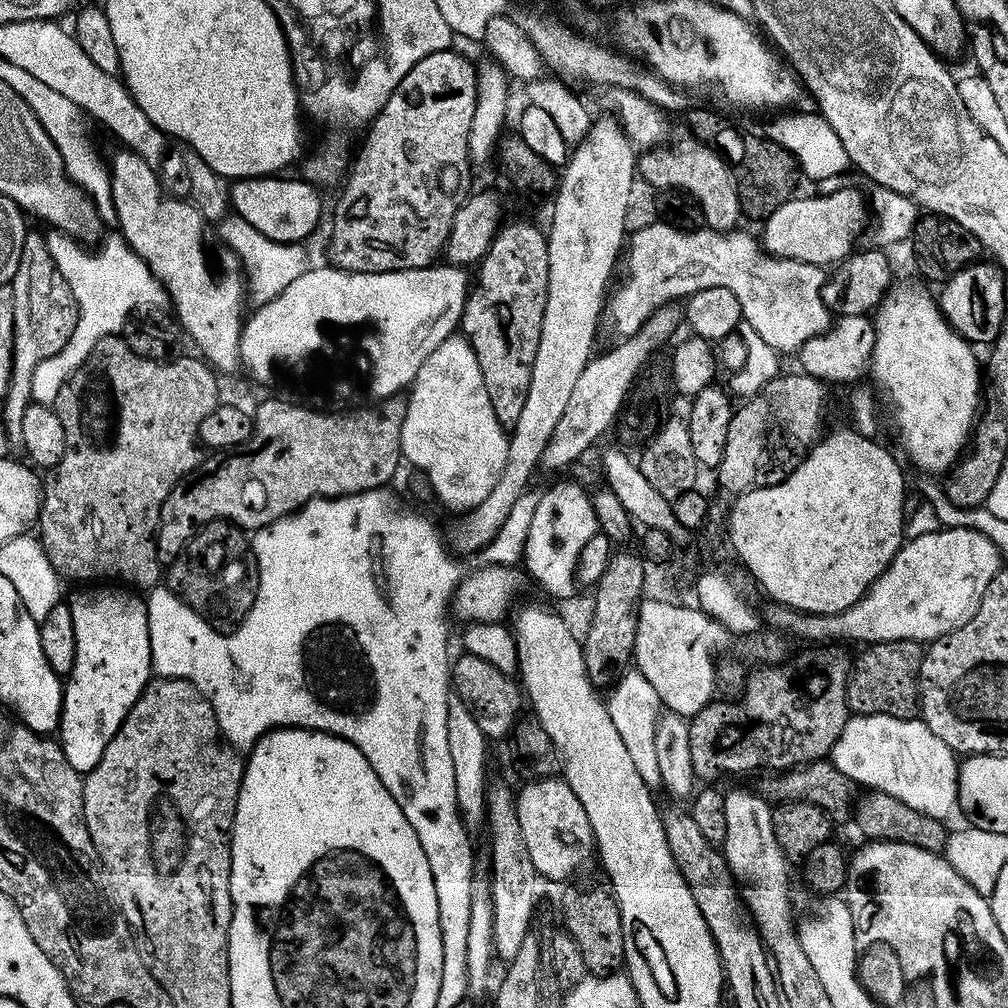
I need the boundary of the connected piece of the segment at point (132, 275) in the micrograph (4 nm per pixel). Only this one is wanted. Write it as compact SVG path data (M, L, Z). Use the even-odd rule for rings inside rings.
M52 230L49 233L46 239L50 258L54 258L56 269L70 286L80 310L80 317L76 319L76 333L70 342L66 342L57 356L51 356L40 363L39 378L32 381L33 401L52 406L56 403L57 386L63 384L88 357L88 349L96 343L97 334L119 333L128 315L139 304L156 304L160 299L165 299L166 293L160 281L148 269L146 261L140 259L140 255L133 252L123 239L115 238L109 244L101 243L100 252L92 252L96 250L89 250L81 241L73 240L62 232Z

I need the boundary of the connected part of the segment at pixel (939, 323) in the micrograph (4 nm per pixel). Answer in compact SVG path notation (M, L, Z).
M899 284L889 291L874 313L876 342L870 363L871 383L884 391L901 450L924 474L939 476L956 466L973 438L973 429L982 412L982 364L976 361L977 349L961 338L940 313L933 293L931 296L916 284Z

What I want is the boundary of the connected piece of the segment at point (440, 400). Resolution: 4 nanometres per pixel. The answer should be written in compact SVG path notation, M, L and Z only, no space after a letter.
M453 334L422 362L422 370L418 370L416 379L407 393L408 409L402 422L403 459L413 465L415 471L424 472L430 478L430 486L437 501L441 500L448 508L477 508L494 490L498 478L508 461L509 433L505 425L498 422L494 414L494 406L490 406L490 398L486 394L486 386L482 378L482 370L478 366L478 358L463 335Z

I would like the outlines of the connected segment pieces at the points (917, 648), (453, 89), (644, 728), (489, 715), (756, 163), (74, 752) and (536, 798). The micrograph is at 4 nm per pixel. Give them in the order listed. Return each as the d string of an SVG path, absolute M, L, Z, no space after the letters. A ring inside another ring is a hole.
M884 641L865 647L855 660L848 682L848 709L855 715L911 720L919 711L919 679L924 648L919 641Z
M456 50L446 52L435 52L422 62L418 62L398 82L396 91L390 94L386 106L376 115L376 119L367 125L368 137L364 140L364 149L356 161L351 161L350 171L346 176L346 183L343 185L344 193L336 204L336 213L332 216L332 260L335 267L347 272L397 272L407 268L427 268L435 265L441 259L448 243L448 235L452 230L454 216L460 209L460 205L466 199L466 191L470 184L470 169L468 159L468 139L470 138L471 123L474 119L475 98L476 98L476 72L477 65L471 64L464 56L459 56Z
M624 670L619 673L618 679L611 685L610 691L612 693L606 696L610 722L614 722L635 768L638 769L638 774L642 774L642 782L653 790L659 789L661 782L658 774L658 757L654 750L654 730L658 726L662 711L658 690L654 690L654 686L650 686L650 682L646 682L646 678L641 672Z
M469 652L460 654L457 660L455 657L450 664L450 684L455 695L460 696L462 702L466 702L470 714L474 714L474 722L482 726L482 734L488 737L489 741L496 742L503 736L505 739L521 719L521 685L512 676L502 674L498 666L490 666L490 662L485 662L483 658Z
M692 108L688 112L688 128L691 139L699 140L707 148L713 148L719 156L726 157L728 166L734 174L734 182L738 190L738 202L741 213L757 222L768 219L778 206L782 206L787 200L793 199L796 183L802 180L800 165L796 163L796 158L782 146L778 146L767 138L752 136L749 140L744 140L740 145L740 136L719 116L716 112L711 112L708 108Z
M92 586L89 592L80 592L70 600L74 618L74 666L72 673L63 681L64 701L60 707L58 743L66 754L66 762L74 770L86 774L98 766L106 746L122 726L128 711L136 699L144 693L144 688L154 676L152 651L150 650L150 630L148 629L148 605L140 600L135 591L120 586Z
M563 778L551 780L529 780L523 785L524 789L517 791L514 796L514 807L518 814L518 826L522 826L522 838L526 842L526 851L534 861L534 870L545 881L568 880L588 859L594 856L594 841L590 818L586 818L586 810L582 810L582 802L568 781Z

